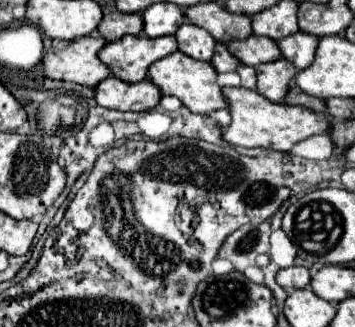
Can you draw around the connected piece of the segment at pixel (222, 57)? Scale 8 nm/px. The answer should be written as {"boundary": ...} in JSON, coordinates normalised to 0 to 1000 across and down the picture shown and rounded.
{"boundary":[[[608,131],[608,162],[597,174],[597,199],[614,223],[637,223],[637,217],[665,217],[676,187],[642,156],[642,144],[631,131]]]}

